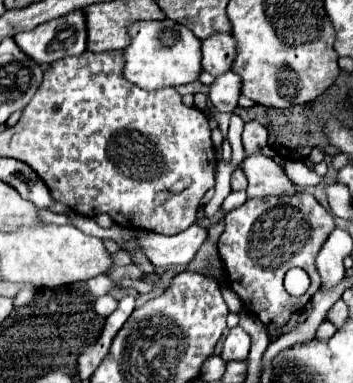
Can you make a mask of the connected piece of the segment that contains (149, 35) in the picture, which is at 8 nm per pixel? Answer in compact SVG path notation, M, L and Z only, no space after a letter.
M173 20L161 22L137 22L129 28L131 44L123 50L125 78L143 90L159 90L165 86L191 84L203 72L201 68L201 40L191 34L189 28Z

